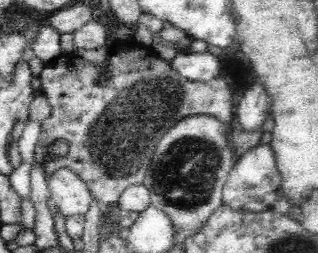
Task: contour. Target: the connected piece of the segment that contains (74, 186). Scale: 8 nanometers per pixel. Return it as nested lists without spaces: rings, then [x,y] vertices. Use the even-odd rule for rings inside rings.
[[[59,169],[47,176],[49,195],[66,218],[88,213],[94,198],[87,184],[69,169]]]

